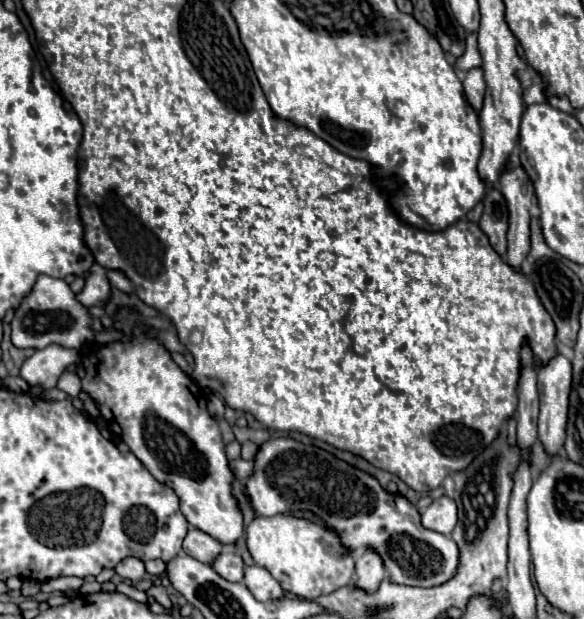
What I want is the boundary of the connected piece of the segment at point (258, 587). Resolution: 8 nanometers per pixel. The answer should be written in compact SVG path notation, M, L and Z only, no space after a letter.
M258 565L244 567L244 585L258 601L268 601L284 595L280 583L264 567Z

